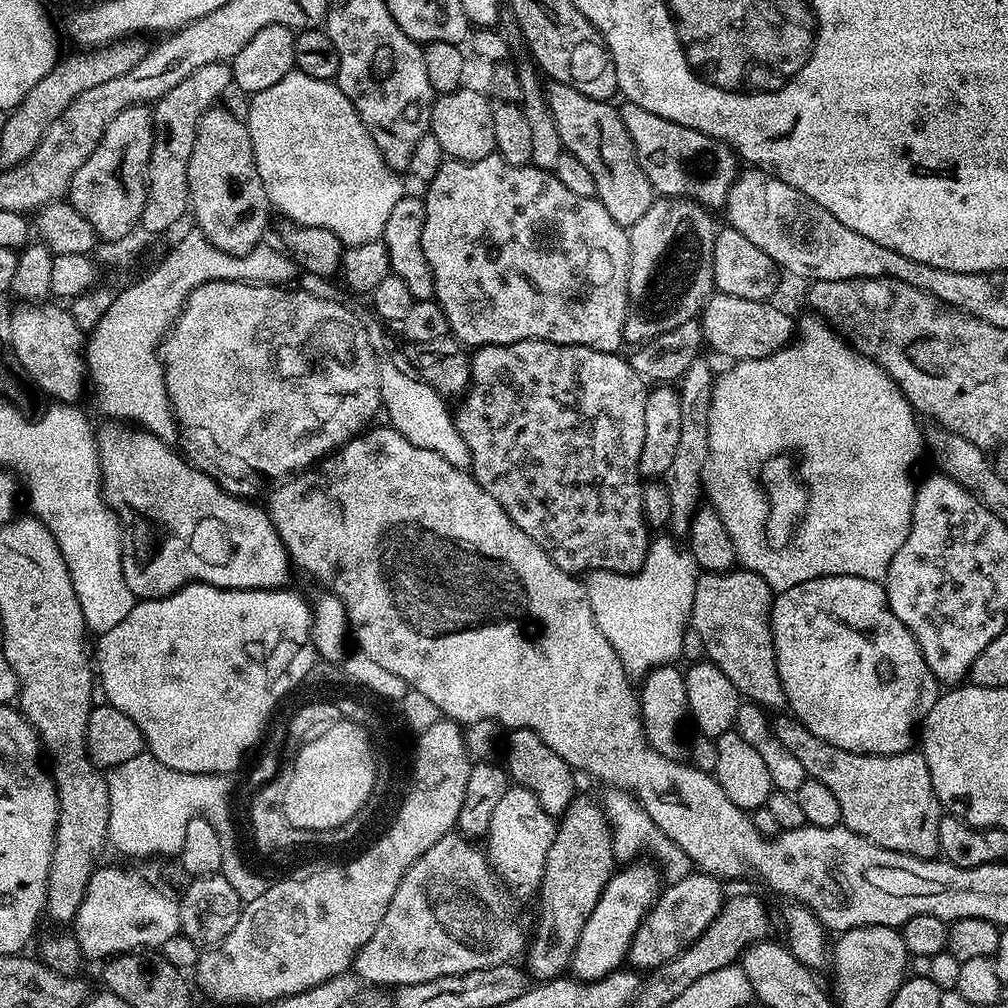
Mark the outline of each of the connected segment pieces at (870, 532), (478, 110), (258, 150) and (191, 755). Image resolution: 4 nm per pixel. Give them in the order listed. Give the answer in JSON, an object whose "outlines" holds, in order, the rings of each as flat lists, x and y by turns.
{"outlines":[[[807,314,801,320,798,320,798,335,789,343,788,347,780,348,776,352,771,352,769,356,762,358,754,358,753,360,737,360,731,365,729,372,724,372,715,377,712,386,712,401,710,402,710,428,708,438,708,457,704,463,704,479,702,481,702,492,706,497,707,503,718,514,718,518,722,518,722,526,726,526,726,534,730,534,730,542,734,542,734,550,736,551,736,559,739,567,747,568,749,572,758,574,763,580,772,587,773,593,779,594,790,590,790,586,798,586,802,582,810,582,819,576,853,576,854,578,866,578,867,580,883,581,888,574,888,567,894,558,894,554,898,550,898,546,902,546,902,542,906,542,906,534,910,530,910,522,912,521,912,507,914,506,914,498,916,497,916,484,912,480,912,463,916,460,920,448,922,452,922,428,916,425,918,420,917,413,913,412,912,407,908,404,907,398,900,393,896,383,888,377,888,372,882,370,874,363,872,359,864,355,863,352,852,348,848,345,848,341,843,336,825,324,819,316,815,314]],[[461,86,455,92,437,95,432,102,429,129,442,145,445,157,469,164,485,160,496,152,494,142,494,104,483,92,475,92,469,86]],[[293,70,282,82,251,97,246,123,262,186,266,186,269,205,292,222,318,224,337,233,345,242,379,240,384,235,390,210,406,194,399,175,387,168,374,138,354,110,350,98,330,80,310,78,310,74]],[[188,584,185,588,179,588,177,592,172,592,168,596,163,596,160,600,142,600,137,599,136,605,130,610,130,614,126,614,126,618,122,618,122,622,118,622,118,626,114,626,111,630,99,633,96,644,96,652,94,648,94,668,98,673,98,688,104,691,103,699,109,704,113,704,118,710,122,710,122,714,126,714,130,718,130,722,134,722,134,726,138,726,138,730,144,739,144,748,152,753,154,758,158,758,158,762,162,762,162,766,170,766,170,770,178,770,179,772,189,772,190,774,214,774,222,776,232,774,232,771,239,766,244,760,244,751,252,748,260,740,260,735,264,732,264,727,268,724,268,719,272,716,272,711,276,708,276,703,287,694,291,688,296,688,305,683,307,672,311,667,315,666,318,661,316,655,316,643,312,641,312,608,299,596,296,592,288,592,284,588,215,588,209,584]]]}

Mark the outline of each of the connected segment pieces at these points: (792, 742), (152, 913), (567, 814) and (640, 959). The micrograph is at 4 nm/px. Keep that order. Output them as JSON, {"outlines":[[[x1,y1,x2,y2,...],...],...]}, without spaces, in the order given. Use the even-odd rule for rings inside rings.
{"outlines":[[[788,714,772,720,772,733,797,756,798,762,802,762,811,779,823,782,838,797,843,827,854,834,865,836,878,846,895,852,905,852,907,856,932,858,939,853,938,822,942,809,940,799,934,794,934,782,930,782,930,770,919,751,909,750,893,756,863,756,860,752,838,750,838,746,830,746,830,742,814,738,814,734,806,730,806,726,802,726,799,720]],[[97,867,88,883,82,906,70,925,80,947,80,955,89,961,107,961,125,952,160,950,180,932,180,902,177,893,163,888,136,868]],[[577,794,572,797,572,804,559,817,556,836,546,858,546,870,542,874,538,901,540,913,536,916,536,929,531,929,530,943,526,948,526,971,533,981,553,980,565,975,572,963,572,955,578,946,578,938,582,938,582,930,586,927,586,918,594,914,594,906,598,906,598,898,608,885,618,861,612,849,612,829,604,816,603,807,596,804,588,796]],[[699,870,669,883,656,903,644,913,644,920,630,942,627,963,636,970,655,970,685,952,702,935,706,926,718,918,726,899,723,887,725,885,717,877,707,876]]]}

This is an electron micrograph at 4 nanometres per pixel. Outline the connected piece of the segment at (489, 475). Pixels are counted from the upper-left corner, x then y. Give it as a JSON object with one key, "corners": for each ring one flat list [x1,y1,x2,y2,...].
{"corners":[[523,340,509,344,487,344,471,353,472,379,467,392,459,401,460,409,455,409,454,419,458,434,466,438,470,450,470,471,472,478,510,514,514,526,518,526,552,559,554,566,563,572,589,574,596,571,612,571,622,575,637,572,647,556,650,543,650,529,644,521,642,510,642,477,640,475,640,455,642,442,646,442,646,398,649,389,646,382,623,355,614,352,594,350,590,346,555,344,545,340]]}

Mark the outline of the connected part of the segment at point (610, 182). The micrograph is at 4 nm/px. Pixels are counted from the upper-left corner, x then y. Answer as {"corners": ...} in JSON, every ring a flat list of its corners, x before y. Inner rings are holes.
{"corners":[[549,83,546,88,550,114,554,114,554,126,558,126,558,138,562,138,564,151,574,154,586,170,590,170,596,187,596,199,606,206,606,211,618,226,625,230,632,228,646,210,650,210,654,193,650,178,638,166,630,134,622,126,620,109,615,103,606,100,586,98,565,84]]}

